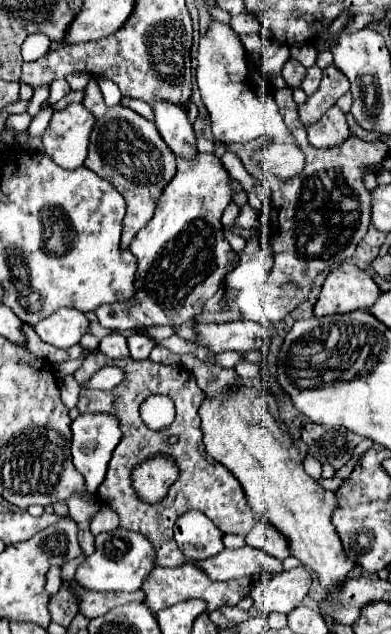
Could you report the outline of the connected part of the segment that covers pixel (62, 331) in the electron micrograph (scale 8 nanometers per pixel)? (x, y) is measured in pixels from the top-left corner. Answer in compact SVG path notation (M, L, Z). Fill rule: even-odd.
M60 308L54 312L54 316L48 316L48 320L38 322L34 330L42 342L56 348L70 348L78 344L80 338L88 332L88 320L78 310Z

